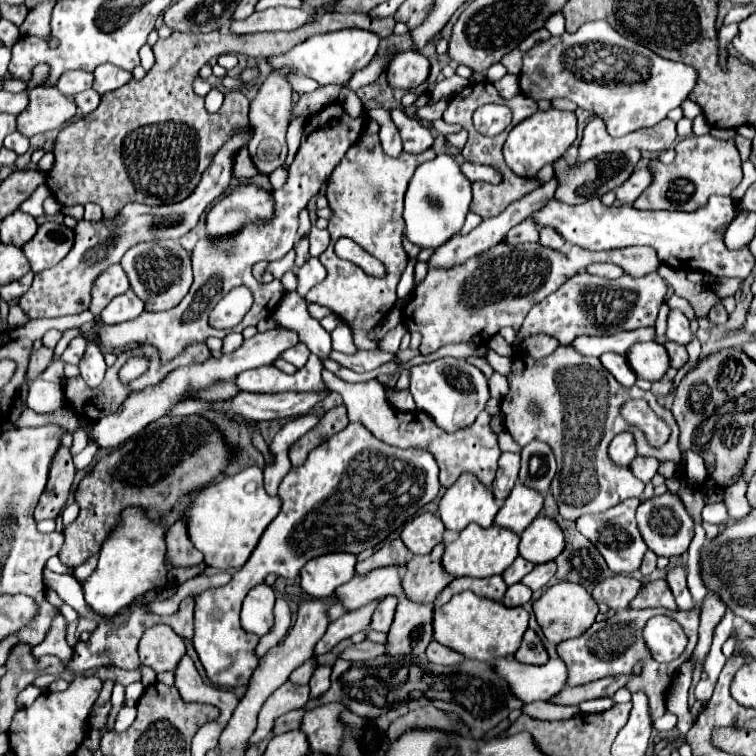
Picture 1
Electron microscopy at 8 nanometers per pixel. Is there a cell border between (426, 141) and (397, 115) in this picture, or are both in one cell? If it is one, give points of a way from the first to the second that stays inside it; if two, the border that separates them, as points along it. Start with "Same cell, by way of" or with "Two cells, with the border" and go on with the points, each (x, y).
Same cell, by way of (411, 134)

